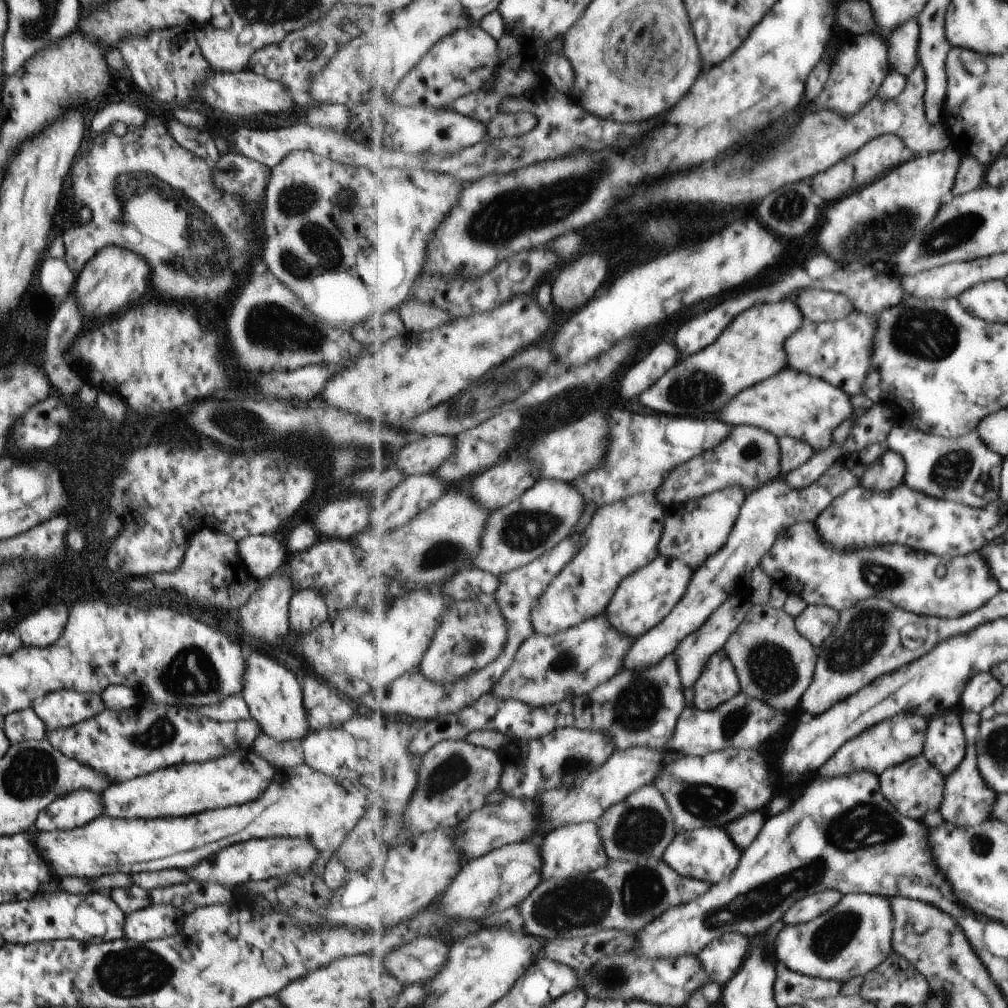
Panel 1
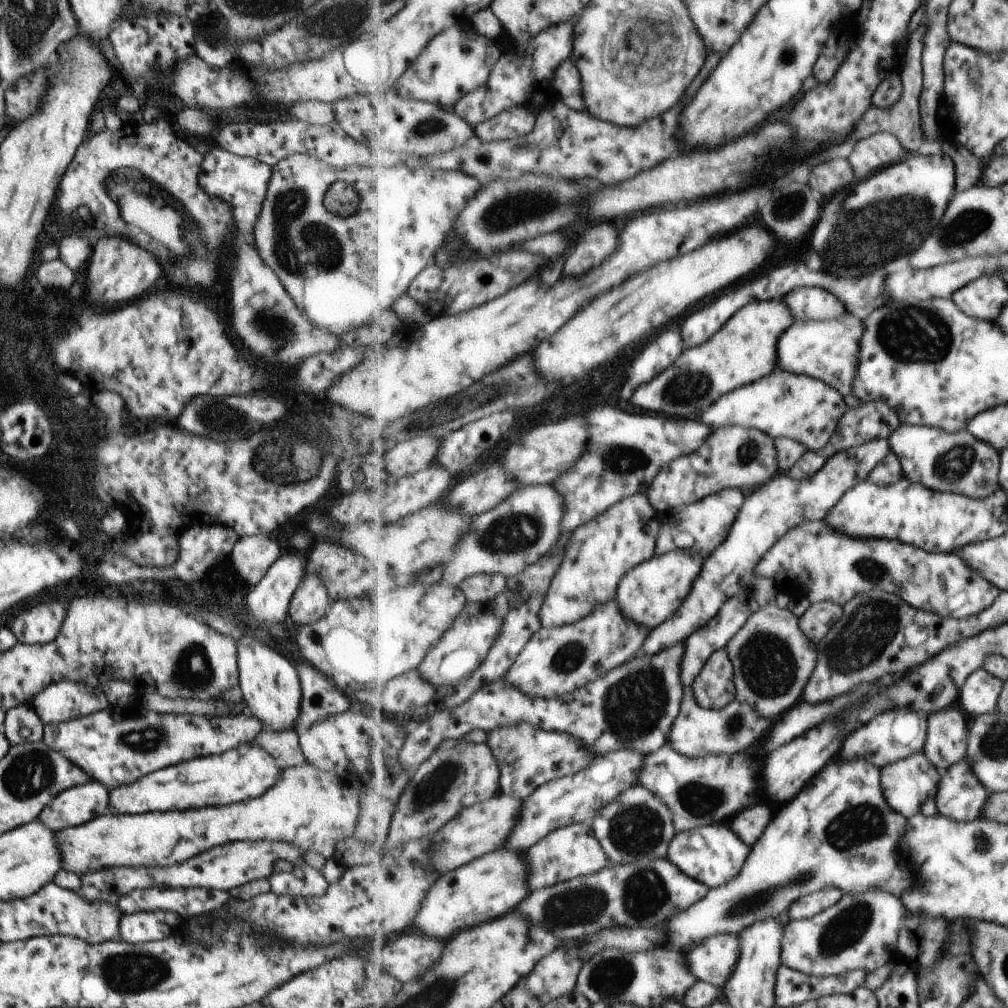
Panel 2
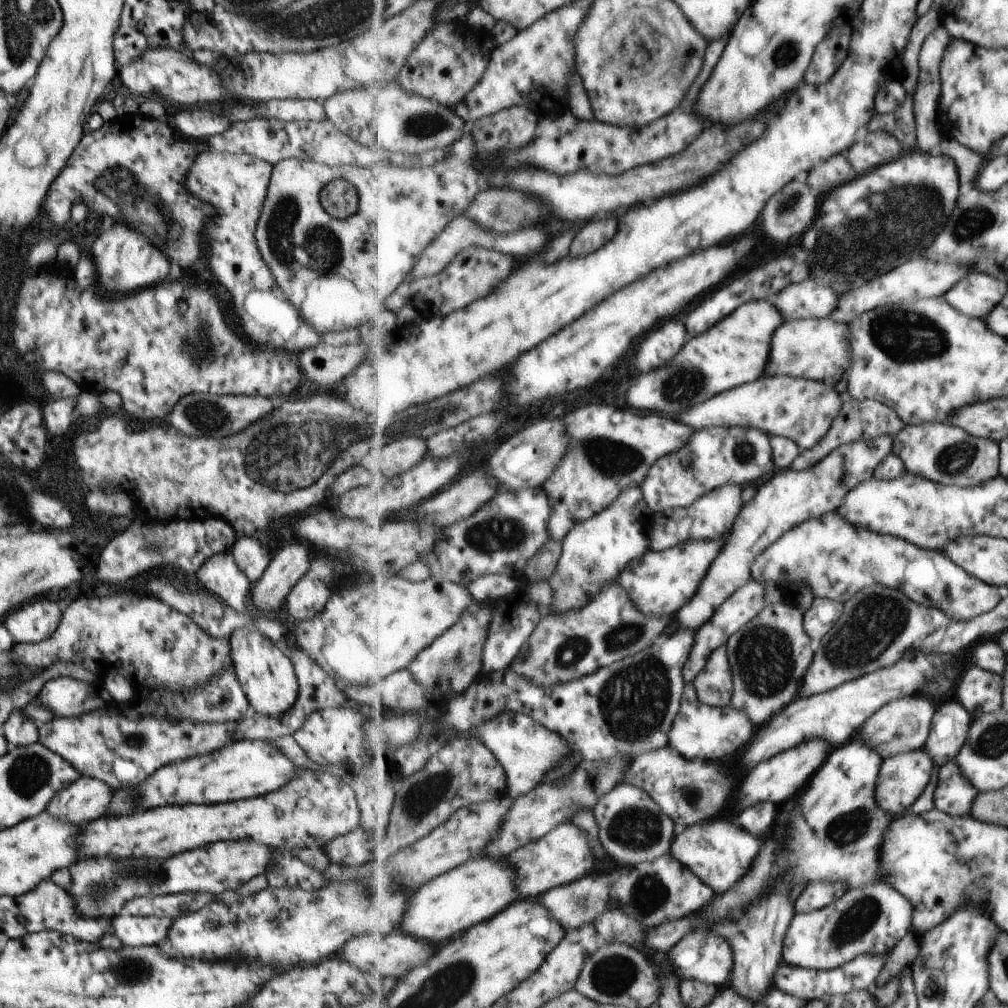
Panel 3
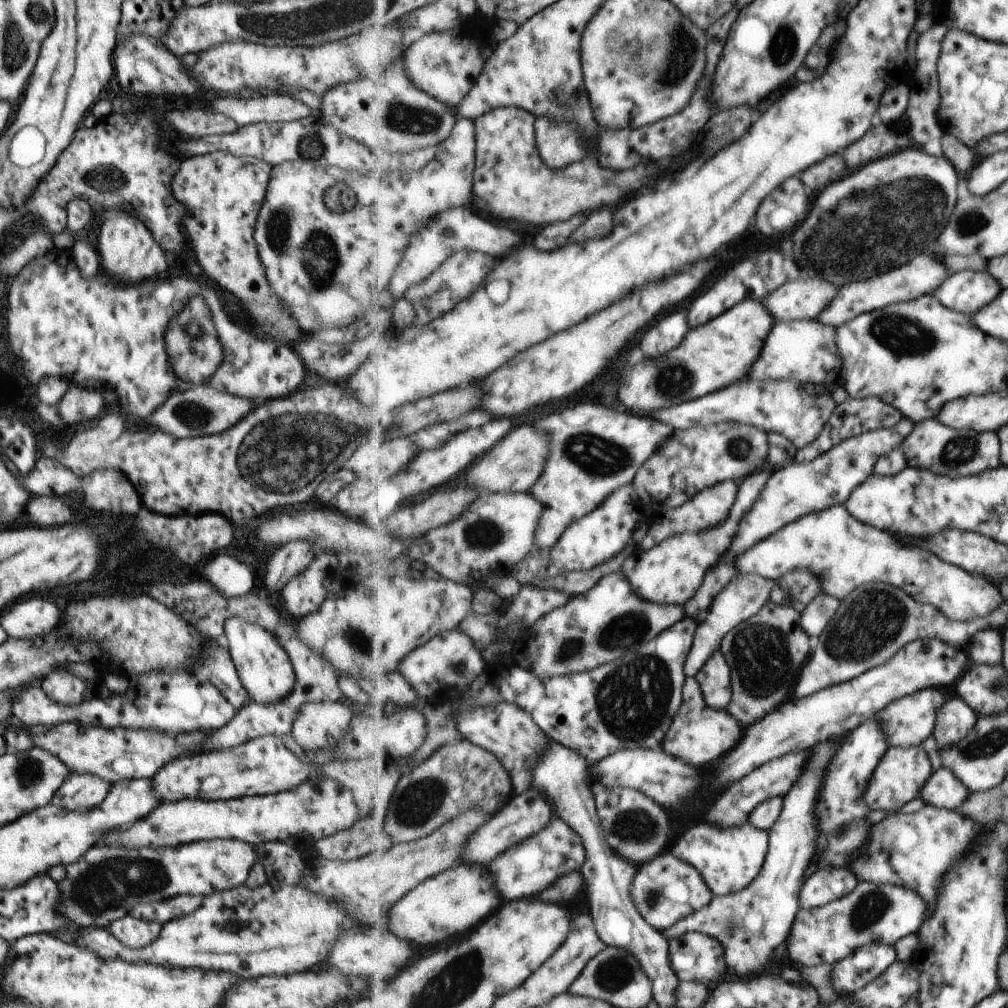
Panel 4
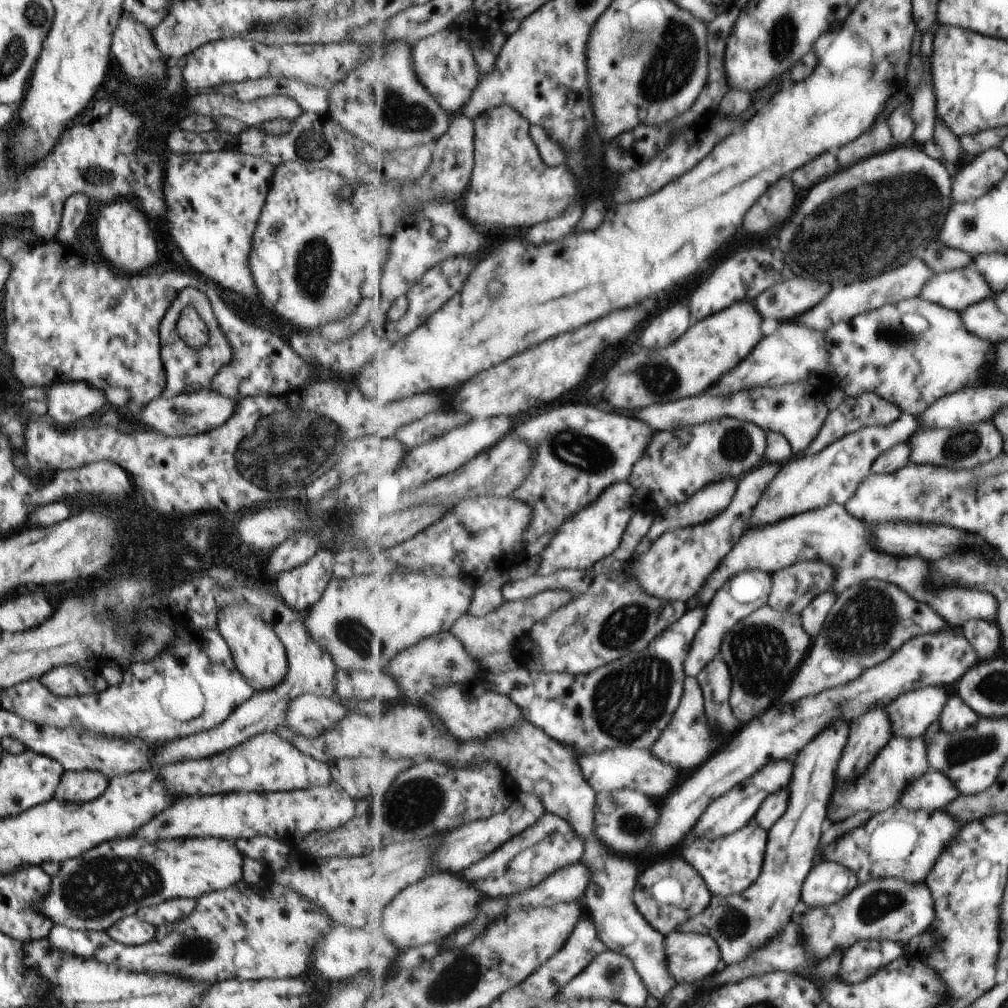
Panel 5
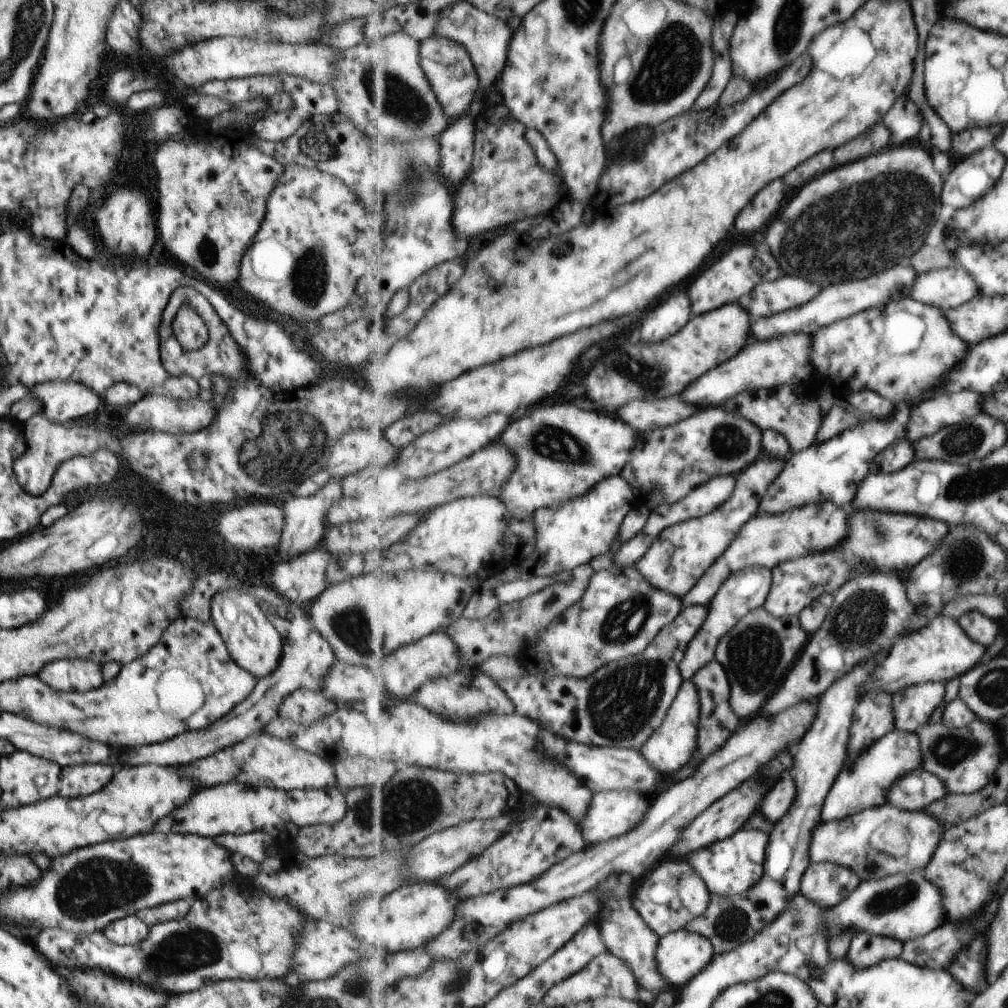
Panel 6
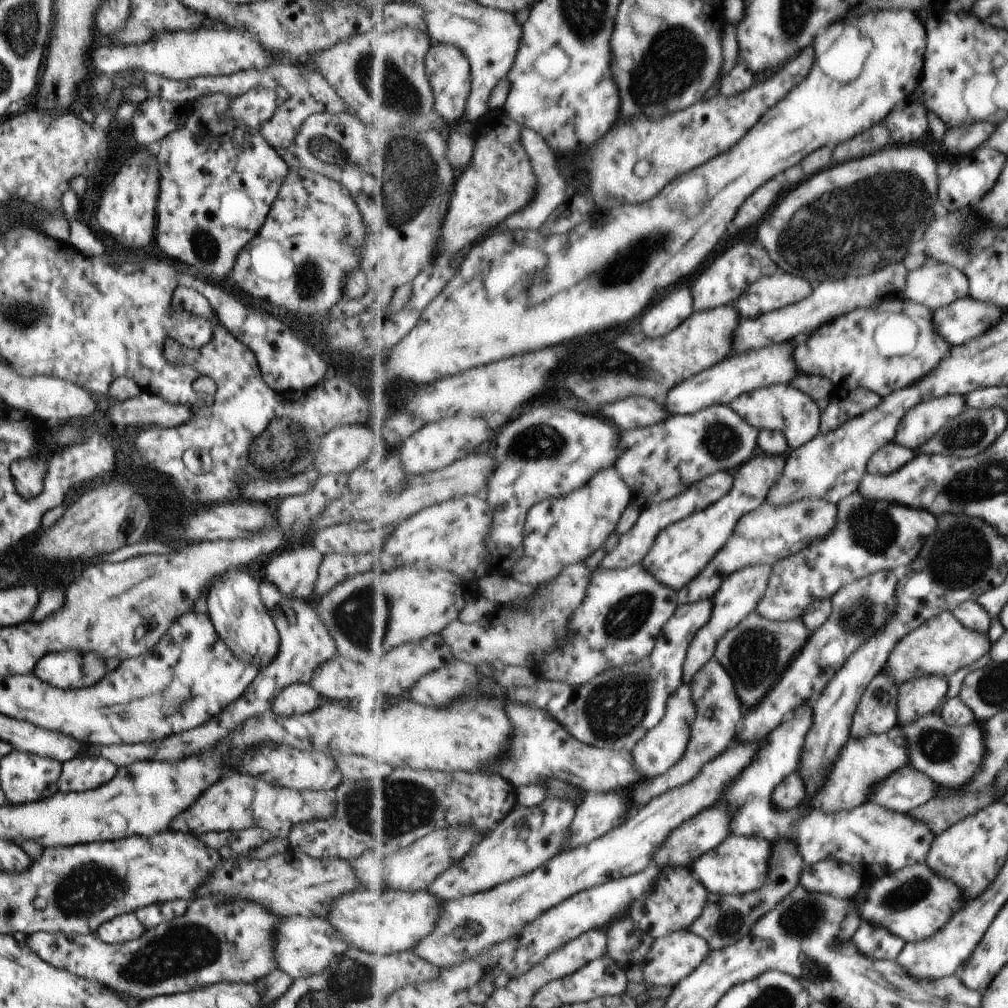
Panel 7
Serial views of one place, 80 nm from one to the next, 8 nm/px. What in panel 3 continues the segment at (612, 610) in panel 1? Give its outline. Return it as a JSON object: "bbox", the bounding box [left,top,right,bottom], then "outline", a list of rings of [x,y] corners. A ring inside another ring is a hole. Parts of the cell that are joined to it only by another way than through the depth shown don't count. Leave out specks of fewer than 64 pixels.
{"bbox":[619,539,725,618],"outline":[[[725,539],[719,541],[687,540],[676,547],[647,552],[640,561],[634,561],[623,573],[619,582],[629,593],[638,609],[650,617],[675,618],[681,608],[697,594],[701,581],[708,573],[712,562],[720,554]]]}

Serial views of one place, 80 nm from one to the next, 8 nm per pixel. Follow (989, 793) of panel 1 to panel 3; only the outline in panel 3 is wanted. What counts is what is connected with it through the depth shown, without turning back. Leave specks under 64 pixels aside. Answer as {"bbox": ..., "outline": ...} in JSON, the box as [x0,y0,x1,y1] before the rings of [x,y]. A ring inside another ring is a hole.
{"bbox":[933,760,980,816],"outline":[[[955,760],[942,766],[933,794],[935,808],[951,816],[971,815],[980,790],[962,773]]]}

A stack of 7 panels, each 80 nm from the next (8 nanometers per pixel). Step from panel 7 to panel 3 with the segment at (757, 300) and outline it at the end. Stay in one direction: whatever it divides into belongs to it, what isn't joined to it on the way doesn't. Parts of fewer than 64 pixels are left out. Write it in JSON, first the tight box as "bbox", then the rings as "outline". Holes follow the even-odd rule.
{"bbox":[777,280,839,321],"outline":[[[815,280],[790,284],[777,298],[777,308],[785,321],[801,319],[824,319],[837,308],[839,296],[833,288],[821,286]]]}

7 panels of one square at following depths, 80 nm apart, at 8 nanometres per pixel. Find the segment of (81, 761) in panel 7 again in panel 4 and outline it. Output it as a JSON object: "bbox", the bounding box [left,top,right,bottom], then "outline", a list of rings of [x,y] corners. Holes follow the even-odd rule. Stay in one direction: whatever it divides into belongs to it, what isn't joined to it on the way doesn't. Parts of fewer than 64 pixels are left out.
{"bbox":[51,773,111,813],"outline":[[[69,773],[51,797],[51,806],[86,813],[97,808],[105,798],[111,784],[93,773]]]}

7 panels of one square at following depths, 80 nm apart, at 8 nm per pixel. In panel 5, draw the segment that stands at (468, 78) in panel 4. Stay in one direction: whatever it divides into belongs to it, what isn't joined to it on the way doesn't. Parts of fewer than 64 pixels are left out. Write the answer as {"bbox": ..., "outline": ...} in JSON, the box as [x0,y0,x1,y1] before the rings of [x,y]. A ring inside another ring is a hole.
{"bbox":[413,29,480,116],"outline":[[[449,29],[424,38],[413,49],[415,70],[427,90],[451,116],[461,114],[461,108],[471,100],[479,84],[480,67],[469,42]]]}

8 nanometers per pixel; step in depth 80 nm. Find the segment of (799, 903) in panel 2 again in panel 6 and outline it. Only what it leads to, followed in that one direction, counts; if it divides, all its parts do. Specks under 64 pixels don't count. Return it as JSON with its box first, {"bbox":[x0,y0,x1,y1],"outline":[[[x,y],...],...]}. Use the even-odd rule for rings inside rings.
{"bbox":[802,862,857,907],"outline":[[[813,862],[813,866],[809,866],[809,874],[805,874],[802,880],[802,893],[822,907],[834,907],[844,901],[855,888],[857,888],[857,874],[851,868],[839,866],[835,862],[819,862],[819,864]]]}

